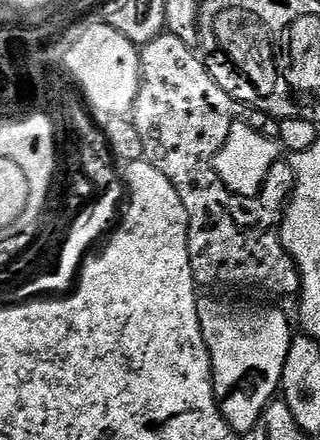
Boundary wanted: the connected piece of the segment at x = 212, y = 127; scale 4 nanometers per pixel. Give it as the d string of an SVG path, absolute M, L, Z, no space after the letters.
M167 32L139 47L140 52L140 88L136 103L130 115L134 128L138 130L139 139L144 149L143 161L154 164L162 176L166 176L176 185L178 196L186 208L188 222L188 251L190 268L197 287L204 286L253 286L256 290L265 290L268 294L300 293L300 273L296 271L296 261L286 252L280 242L280 225L283 212L296 186L296 173L291 165L278 164L273 167L256 196L236 194L228 190L215 170L215 156L224 146L228 131L238 121L250 124L264 137L279 139L280 123L252 106L243 106L236 102L219 86L204 67L204 60L199 53L178 40L178 36Z

